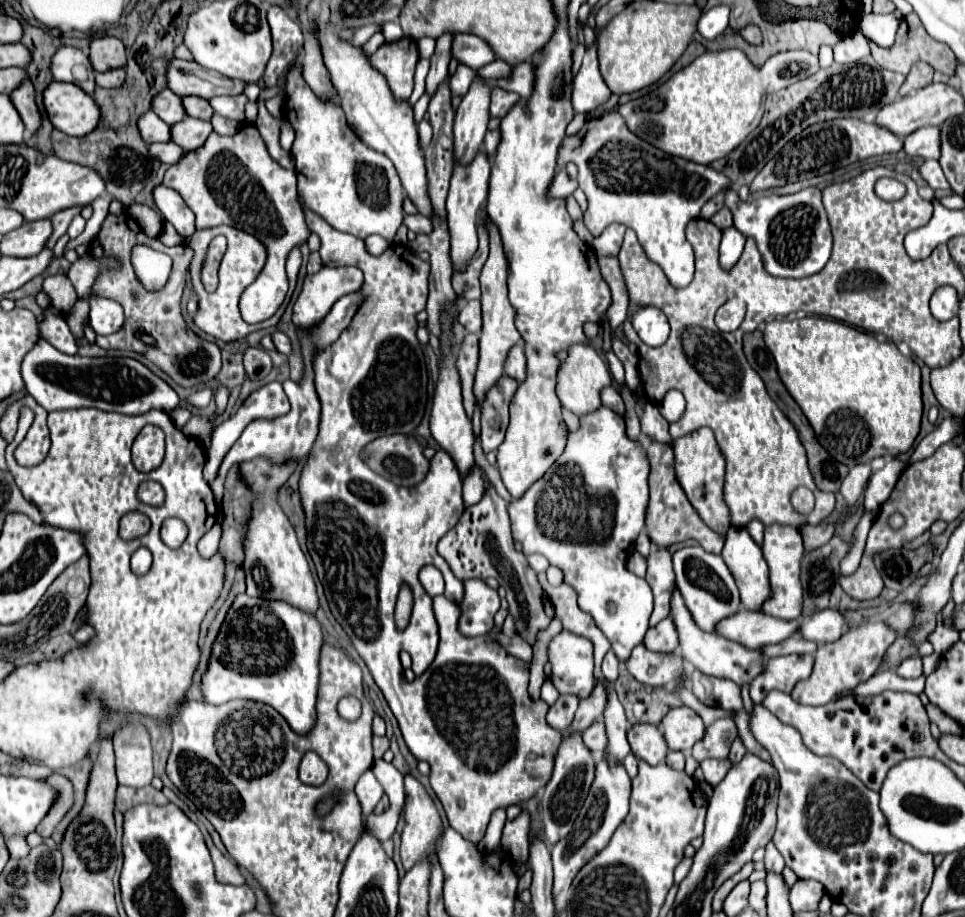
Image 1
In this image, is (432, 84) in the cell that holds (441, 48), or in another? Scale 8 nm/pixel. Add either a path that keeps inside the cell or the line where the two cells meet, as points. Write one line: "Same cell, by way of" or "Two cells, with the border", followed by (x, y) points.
Same cell, by way of (438, 76)

